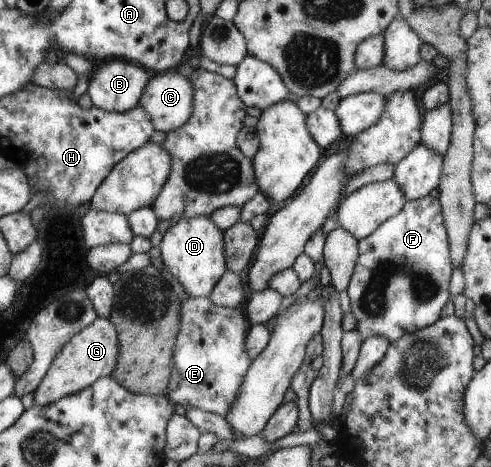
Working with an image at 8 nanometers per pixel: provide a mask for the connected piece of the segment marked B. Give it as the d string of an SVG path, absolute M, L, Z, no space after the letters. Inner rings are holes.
M105 60L93 68L87 92L97 108L113 113L127 112L139 104L150 76L139 64Z

